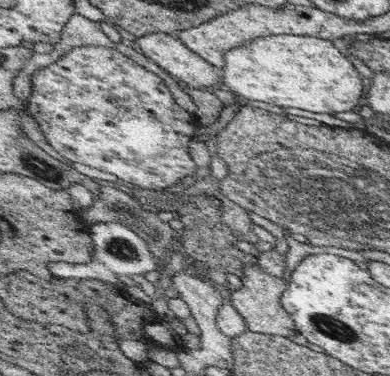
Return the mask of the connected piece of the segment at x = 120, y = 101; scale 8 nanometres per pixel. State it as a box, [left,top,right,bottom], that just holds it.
[26,46,196,188]

